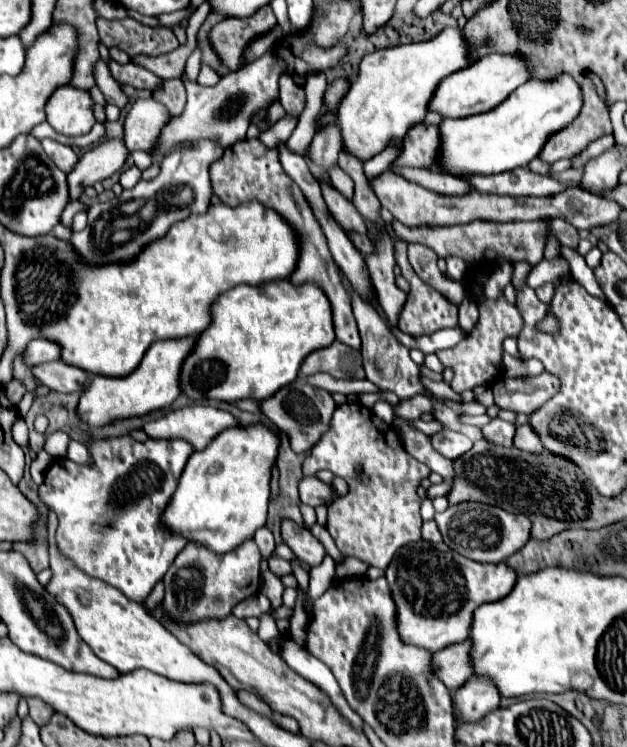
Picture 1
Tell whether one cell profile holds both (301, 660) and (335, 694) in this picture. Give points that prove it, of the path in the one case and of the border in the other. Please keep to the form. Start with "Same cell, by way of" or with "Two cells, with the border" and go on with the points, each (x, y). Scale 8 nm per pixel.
Same cell, by way of (319, 675)

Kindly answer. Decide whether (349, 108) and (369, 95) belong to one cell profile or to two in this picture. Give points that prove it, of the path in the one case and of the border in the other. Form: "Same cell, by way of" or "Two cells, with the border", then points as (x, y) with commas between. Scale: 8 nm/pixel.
Same cell, by way of (356, 102)

